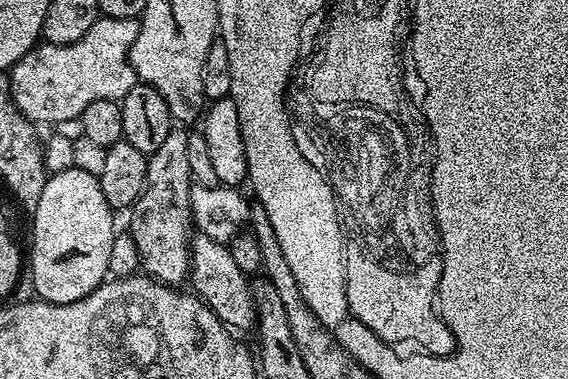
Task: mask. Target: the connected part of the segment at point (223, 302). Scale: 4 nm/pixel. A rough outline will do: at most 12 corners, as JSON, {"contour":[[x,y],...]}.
{"contour":[[191,237],[191,291],[237,333],[256,322],[231,247]]}

